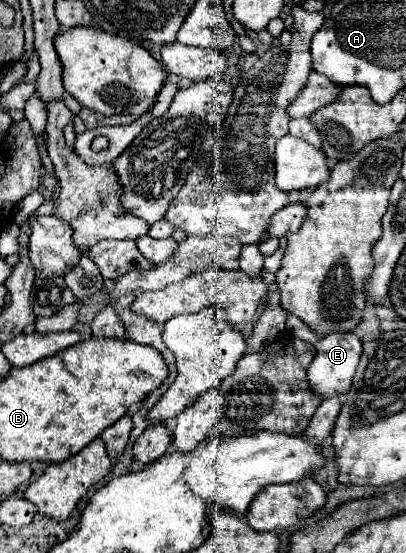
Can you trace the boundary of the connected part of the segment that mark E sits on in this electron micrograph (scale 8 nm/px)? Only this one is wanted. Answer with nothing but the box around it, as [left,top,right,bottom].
[286,315,362,397]

